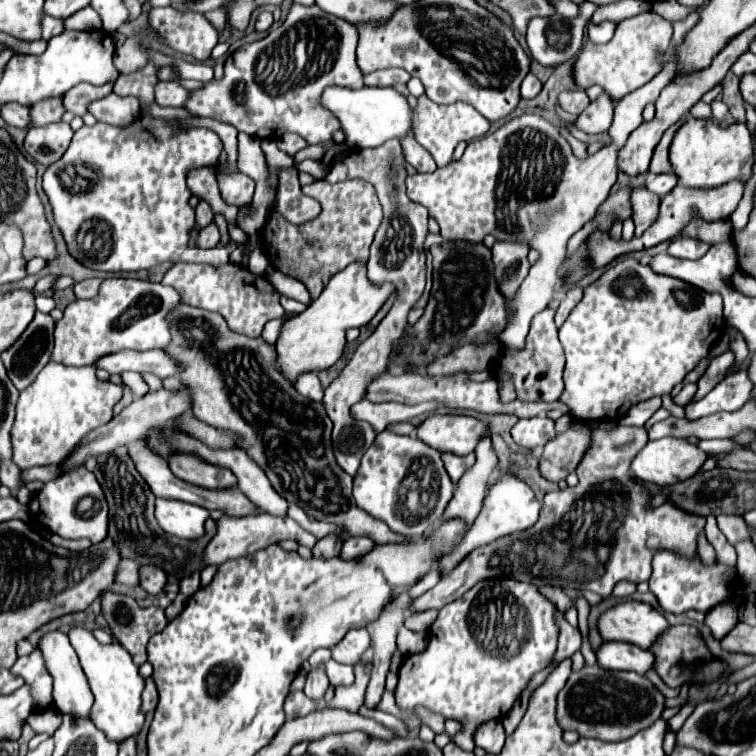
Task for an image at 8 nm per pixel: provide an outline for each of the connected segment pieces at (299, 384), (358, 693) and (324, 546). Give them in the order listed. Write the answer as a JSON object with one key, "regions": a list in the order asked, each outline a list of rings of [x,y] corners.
{"regions":[[[[307,372],[307,374],[301,374],[295,382],[295,388],[301,396],[309,398],[309,400],[317,400],[321,402],[323,400],[323,388],[319,384],[319,378],[315,372]]],[[[355,664],[355,682],[351,686],[339,686],[335,690],[335,698],[327,702],[327,708],[345,708],[349,712],[357,712],[365,700],[365,688],[369,682],[369,670],[363,664]]],[[[327,536],[327,538],[323,538],[323,540],[319,540],[319,542],[315,544],[313,554],[315,554],[317,558],[333,558],[333,556],[339,554],[339,548],[341,548],[339,538]]]]}

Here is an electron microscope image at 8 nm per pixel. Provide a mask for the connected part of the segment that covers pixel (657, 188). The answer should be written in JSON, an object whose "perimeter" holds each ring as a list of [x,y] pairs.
{"perimeter":[[[669,172],[669,174],[651,176],[645,186],[647,186],[647,190],[651,190],[651,192],[655,192],[655,194],[659,194],[663,198],[665,194],[669,194],[677,186],[677,174]]]}

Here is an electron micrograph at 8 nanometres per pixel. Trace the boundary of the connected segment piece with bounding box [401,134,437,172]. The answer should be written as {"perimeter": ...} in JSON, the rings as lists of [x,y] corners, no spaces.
{"perimeter":[[[413,134],[403,136],[401,146],[403,146],[405,160],[407,160],[411,166],[415,166],[417,172],[433,172],[433,170],[437,168],[433,156],[413,138]]]}

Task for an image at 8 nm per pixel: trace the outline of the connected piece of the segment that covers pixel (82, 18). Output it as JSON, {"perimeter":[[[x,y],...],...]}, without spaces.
{"perimeter":[[[91,6],[75,12],[65,20],[65,30],[99,30],[99,28],[101,28],[101,18]]]}

